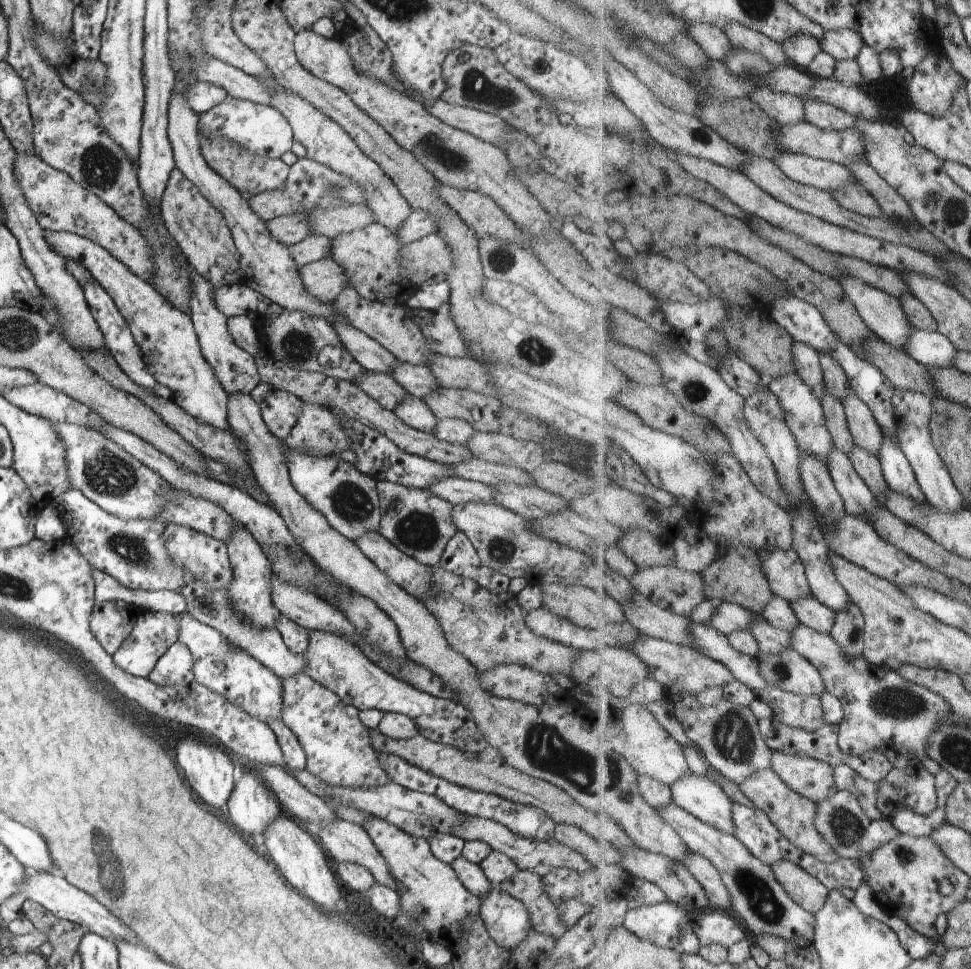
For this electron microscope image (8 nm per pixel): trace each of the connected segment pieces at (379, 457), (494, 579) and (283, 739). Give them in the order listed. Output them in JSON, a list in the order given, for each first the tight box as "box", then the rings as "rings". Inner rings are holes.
[{"box":[331,409,456,489],"rings":[[[332,409],[331,412],[343,425],[345,434],[351,440],[351,450],[356,454],[355,468],[358,473],[368,476],[377,484],[387,481],[409,488],[429,489],[438,480],[456,477],[452,465],[431,461],[417,454],[405,452],[377,429],[369,428],[357,419],[352,419],[343,414],[341,410]]]},{"box":[438,531,511,592],"rings":[[[456,531],[456,534],[448,540],[438,566],[456,576],[474,580],[490,592],[508,591],[511,579],[497,570],[492,570],[490,566],[484,565],[474,545],[462,531]]]},{"box":[268,720,307,772],"rings":[[[274,720],[268,726],[274,731],[275,738],[282,750],[284,764],[288,770],[302,772],[306,769],[307,758],[296,735],[286,726],[283,720]]]}]

